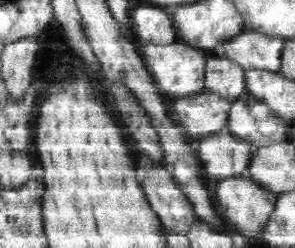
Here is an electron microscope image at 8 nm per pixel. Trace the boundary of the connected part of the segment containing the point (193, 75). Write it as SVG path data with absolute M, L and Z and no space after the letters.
M146 43L139 48L145 68L162 93L172 93L182 97L206 89L204 79L207 57L204 57L200 51L196 51L196 48L188 47L184 43Z

